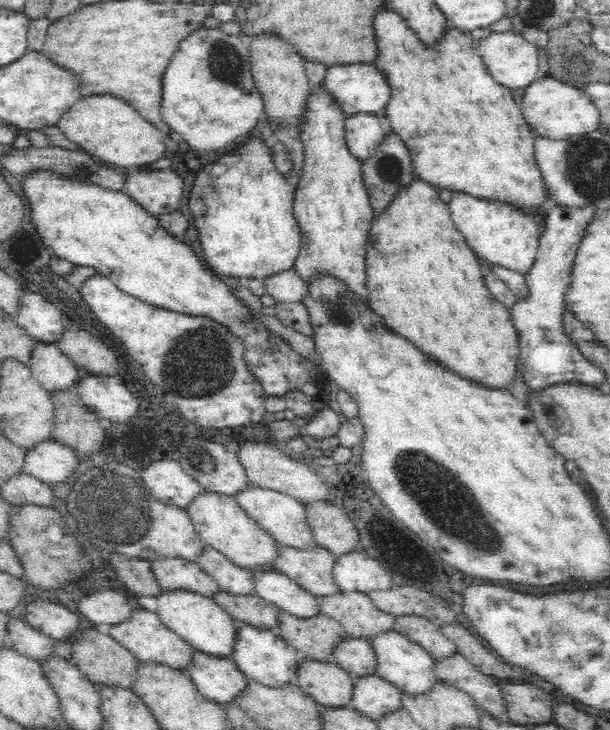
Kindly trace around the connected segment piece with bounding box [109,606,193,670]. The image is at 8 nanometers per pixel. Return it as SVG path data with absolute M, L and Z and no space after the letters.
M142 606L132 608L129 617L122 622L111 624L109 635L130 650L138 662L157 662L184 670L193 651L183 638L160 620L156 612L151 612Z

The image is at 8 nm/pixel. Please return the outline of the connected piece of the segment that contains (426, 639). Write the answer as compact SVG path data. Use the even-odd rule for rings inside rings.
M401 614L395 617L393 629L405 634L412 642L426 649L432 658L457 652L456 645L440 634L439 627L426 617L417 614Z

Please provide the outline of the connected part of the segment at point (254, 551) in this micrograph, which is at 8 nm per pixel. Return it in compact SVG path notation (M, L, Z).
M202 490L185 509L204 545L222 552L236 566L251 569L266 563L274 564L277 542L266 529L245 513L234 496Z

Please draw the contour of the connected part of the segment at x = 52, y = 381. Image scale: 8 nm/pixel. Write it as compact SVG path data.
M35 341L30 353L29 368L47 391L74 387L79 371L57 342Z

